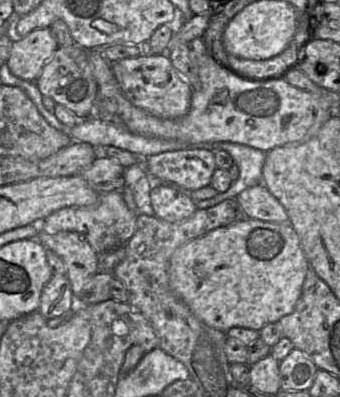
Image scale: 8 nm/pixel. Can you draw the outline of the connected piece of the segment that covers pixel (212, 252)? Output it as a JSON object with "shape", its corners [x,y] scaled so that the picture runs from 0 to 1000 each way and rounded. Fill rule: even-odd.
{"shape":[[[724,549],[671,569],[635,574],[526,622],[500,650],[497,718],[509,738],[547,763],[568,791],[606,819],[662,839],[685,824],[765,834],[785,816],[818,811],[829,798],[865,783],[868,768],[885,746],[891,713],[909,675],[912,670],[888,627],[882,602],[850,554],[838,562],[806,562]]]}

